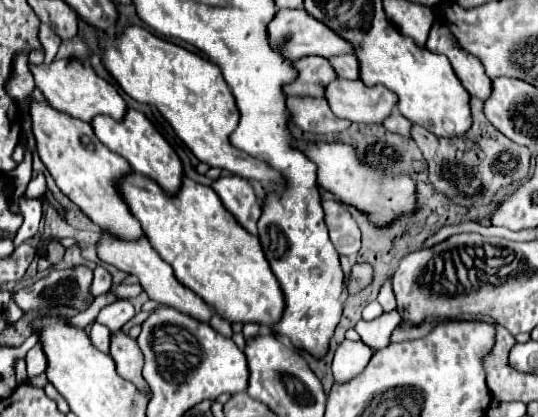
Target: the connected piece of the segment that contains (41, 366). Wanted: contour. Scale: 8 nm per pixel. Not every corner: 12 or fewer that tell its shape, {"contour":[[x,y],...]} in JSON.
{"contour":[[41,345],[27,353],[27,377],[41,375],[47,369],[47,359]]}

